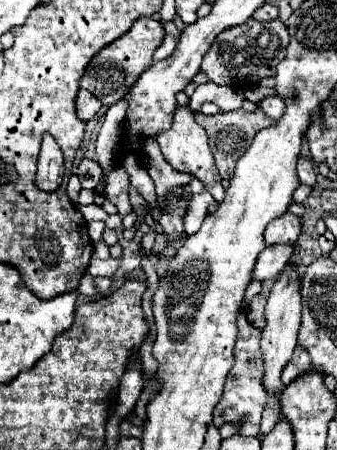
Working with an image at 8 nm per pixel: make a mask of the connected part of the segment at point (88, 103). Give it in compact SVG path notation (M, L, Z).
M81 89L77 95L77 117L81 121L89 121L97 115L99 109L101 109L101 101L95 95L91 95L89 91Z

